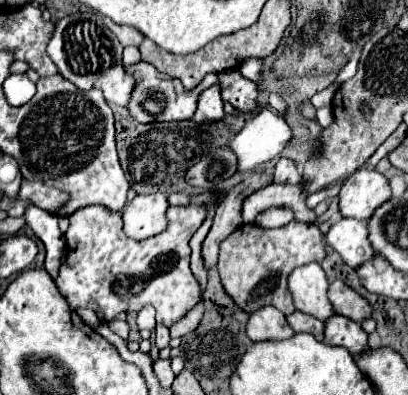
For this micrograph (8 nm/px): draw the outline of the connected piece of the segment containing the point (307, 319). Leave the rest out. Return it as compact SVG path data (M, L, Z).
M295 311L293 315L287 317L287 323L297 331L297 333L311 333L317 341L323 341L323 323L307 313Z

